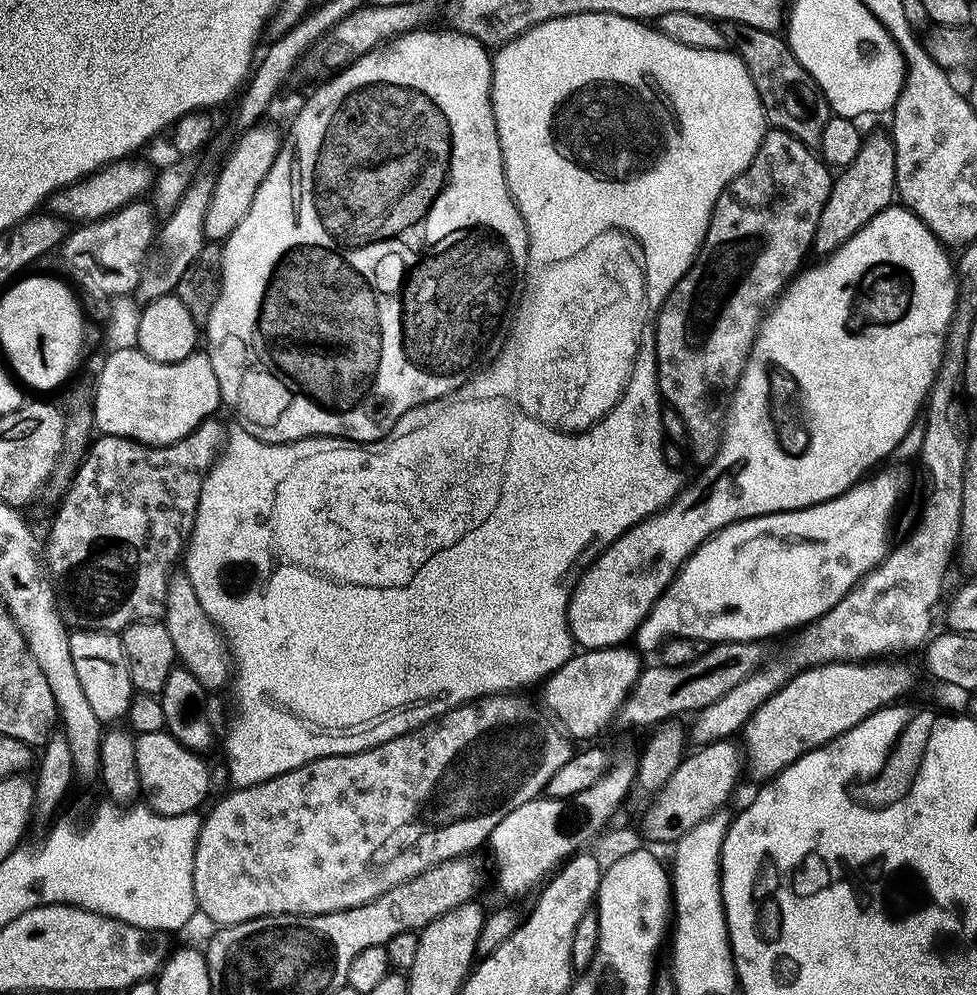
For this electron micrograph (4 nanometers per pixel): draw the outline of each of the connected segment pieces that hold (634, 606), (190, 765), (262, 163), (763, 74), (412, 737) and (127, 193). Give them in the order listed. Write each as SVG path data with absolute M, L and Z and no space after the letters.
M889 206L874 218L870 218L870 222L866 222L866 226L862 226L854 234L854 238L847 240L837 252L823 257L819 261L821 264L816 264L813 268L805 267L789 283L760 323L760 332L756 336L752 352L730 396L730 407L726 412L724 438L720 442L720 449L716 457L703 469L704 476L698 477L693 484L691 481L665 508L623 532L603 554L592 561L591 566L581 574L579 582L574 586L568 603L568 629L573 641L581 649L614 648L631 641L646 614L650 614L656 599L668 589L670 582L680 572L680 567L692 557L698 546L705 544L716 532L736 524L739 520L749 520L755 516L775 512L793 512L841 496L847 488L852 488L857 482L865 479L870 470L877 467L875 464L879 460L886 459L907 438L916 415L919 412L921 415L928 393L936 381L940 363L944 361L946 355L948 331L952 329L952 320L956 316L958 272L954 267L953 257L951 260L948 253L949 249L915 213L904 206Z
M167 731L139 734L136 741L136 766L147 807L159 816L181 816L195 812L208 796L208 764L199 752L191 752Z
M253 126L245 128L236 140L236 149L229 154L215 173L216 185L214 194L210 194L210 206L206 209L204 222L204 238L208 242L223 242L246 218L246 210L250 210L250 202L254 202L254 194L258 194L258 186L262 186L262 178L270 174L270 166L274 166L274 158L282 143L281 133L272 128Z
M721 20L718 26L725 41L734 42L733 47L754 82L767 125L788 132L808 147L817 147L830 109L809 72L794 58L787 41L776 32L758 30L733 20Z
M497 694L494 696L484 696L480 700L473 700L470 704L459 704L457 708L451 708L446 714L442 714L437 720L431 720L422 725L421 728L410 730L401 736L390 738L386 742L382 742L373 748L367 748L361 752L351 752L345 756L323 756L317 760L311 760L308 764L303 764L301 768L290 770L286 774L276 776L273 780L267 780L261 784L255 784L249 788L236 788L232 790L229 796L224 796L212 809L209 810L208 816L203 817L200 833L196 839L196 853L194 854L194 894L196 895L196 906L201 913L205 912L210 919L213 920L213 925L227 926L230 924L241 924L247 920L254 918L262 918L263 916L313 916L314 914L330 914L338 910L346 910L347 908L357 908L371 900L377 900L382 894L386 894L386 890L394 890L394 886L398 886L402 882L406 882L410 878L414 878L418 874L422 874L426 870L430 870L434 866L438 866L447 860L453 860L455 856L466 856L475 853L475 848L479 844L483 845L488 839L488 835L494 830L494 826L498 826L498 822L502 822L502 818L506 818L506 814L510 814L510 810L518 810L518 806L522 806L526 802L537 799L547 789L550 778L554 778L554 774L558 774L558 769L562 767L567 760L572 757L574 744L571 739L559 727L553 726L551 723L543 724L542 721L536 720L536 716L530 709L524 705L524 700L520 694Z
M125 158L114 160L110 164L103 164L97 172L67 184L65 188L54 190L46 201L46 208L53 216L59 216L65 222L73 225L93 224L95 220L106 218L122 206L132 204L135 200L147 197L154 187L154 171L140 158Z

